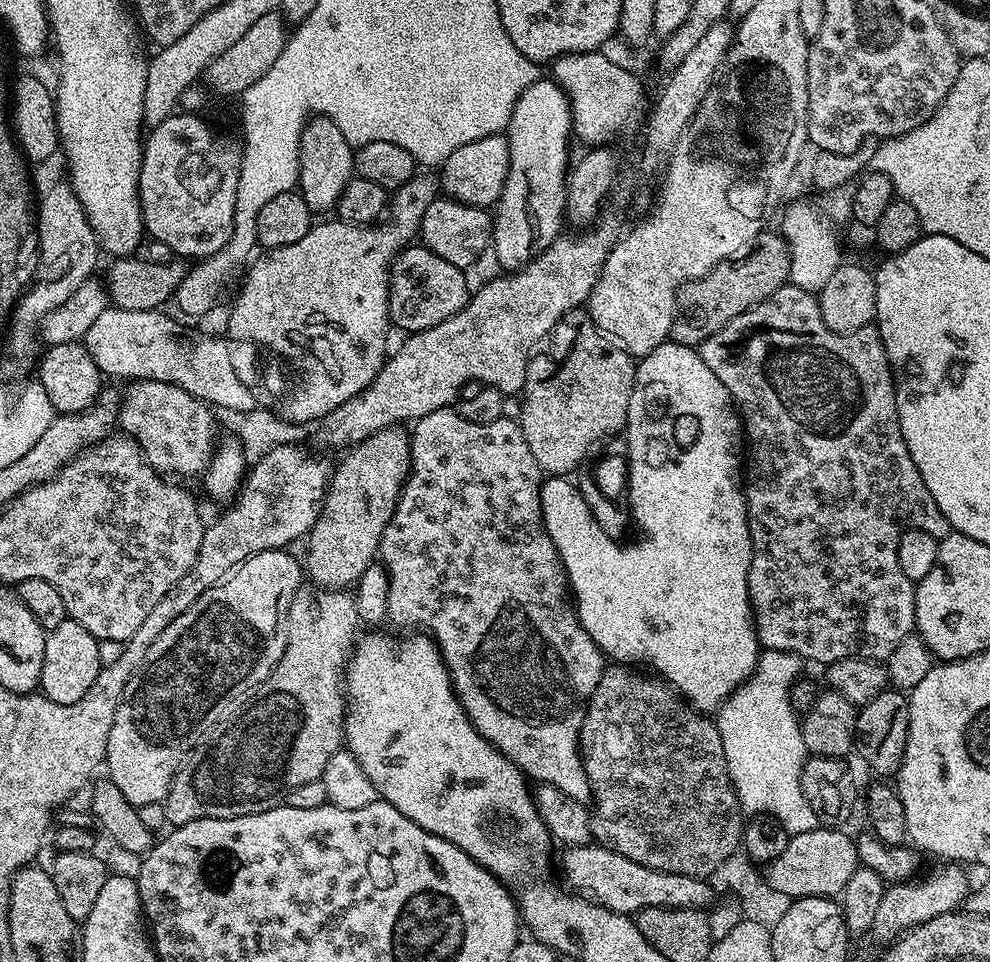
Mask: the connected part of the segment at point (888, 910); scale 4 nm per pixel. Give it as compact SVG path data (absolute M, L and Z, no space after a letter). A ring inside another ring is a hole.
M948 862L944 868L936 868L925 880L913 878L907 884L894 884L885 887L882 900L875 912L871 935L881 936L884 942L891 942L922 922L930 922L930 918L938 918L947 912L957 911L963 905L970 891L968 876L963 867Z

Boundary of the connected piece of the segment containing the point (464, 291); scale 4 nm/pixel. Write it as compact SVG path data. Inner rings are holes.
M409 246L397 255L390 265L388 281L388 315L404 334L430 330L438 322L446 322L458 310L468 305L470 287L465 269L450 266L446 258L438 258L423 246ZM417 247L417 248L416 248Z

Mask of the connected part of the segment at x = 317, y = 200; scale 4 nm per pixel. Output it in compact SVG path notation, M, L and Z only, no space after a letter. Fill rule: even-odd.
M313 115L300 135L298 191L313 214L331 213L348 183L354 178L354 145L329 116Z

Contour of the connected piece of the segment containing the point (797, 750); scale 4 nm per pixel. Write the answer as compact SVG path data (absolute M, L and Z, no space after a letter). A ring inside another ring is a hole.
M764 650L760 653L760 661L756 664L756 669L752 672L752 676L741 684L735 692L729 696L728 701L718 709L718 731L722 734L722 750L726 750L726 762L730 770L730 778L734 790L738 794L738 802L744 813L752 816L771 816L773 820L778 820L780 825L792 836L797 836L803 832L814 830L818 826L818 821L814 810L810 806L810 802L806 802L806 794L802 794L802 770L806 753L804 751L804 739L800 733L801 721L798 719L798 713L791 706L791 688L794 687L796 681L805 675L806 662L795 652L779 652L778 650Z

